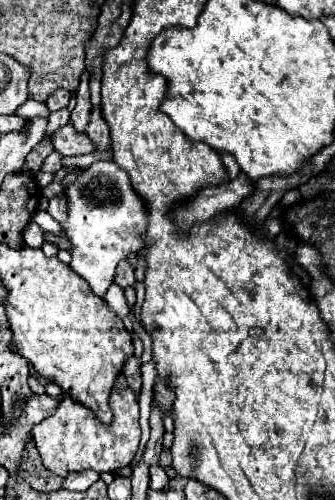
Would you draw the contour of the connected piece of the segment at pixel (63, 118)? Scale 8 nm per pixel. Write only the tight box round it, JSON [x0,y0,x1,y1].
[45,108,69,140]

